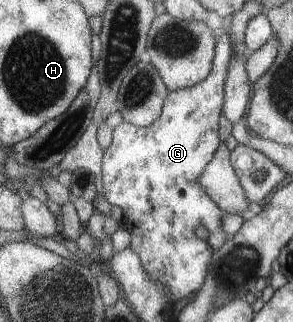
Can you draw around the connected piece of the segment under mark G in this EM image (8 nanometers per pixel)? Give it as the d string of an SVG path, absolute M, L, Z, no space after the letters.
M228 27L217 33L216 37L213 68L210 69L210 73L197 85L170 91L163 101L159 118L155 118L149 126L136 127L125 121L117 124L113 128L111 143L103 151L101 160L98 185L102 196L111 206L121 208L122 224L128 229L130 236L129 248L139 257L147 276L153 282L165 286L172 303L179 302L202 286L203 278L206 278L207 264L211 261L213 252L228 238L221 230L219 222L223 210L215 206L197 182L197 178L203 174L203 169L214 157L215 148L221 142L217 140L217 120L221 114L227 68L233 58Z

